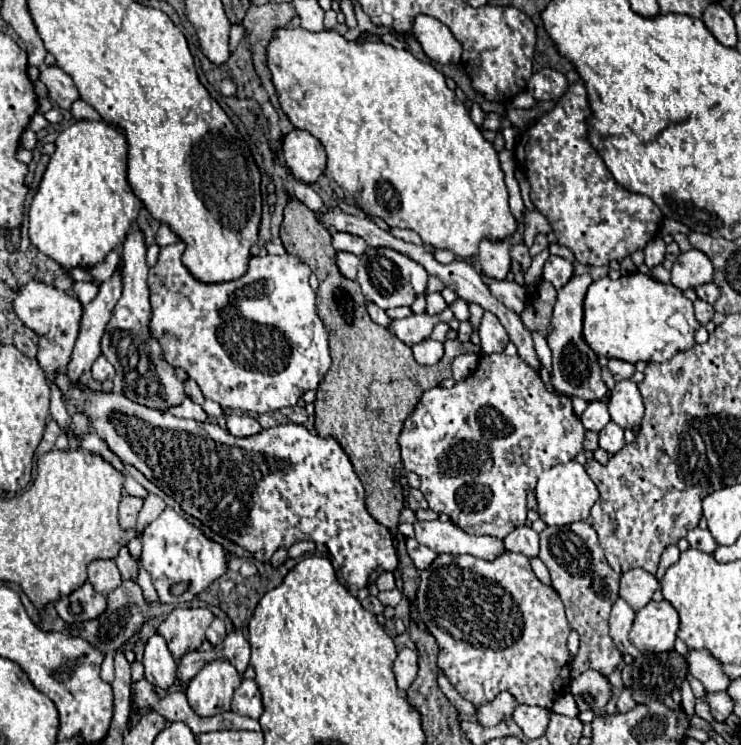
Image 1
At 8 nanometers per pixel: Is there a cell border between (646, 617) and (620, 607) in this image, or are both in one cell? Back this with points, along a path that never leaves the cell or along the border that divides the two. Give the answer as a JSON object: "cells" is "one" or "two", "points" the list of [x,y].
{"cells":"two","points":[[636,611],[633,627],[629,632],[629,640],[635,645],[635,648],[637,648],[637,650],[640,650],[642,653]]}

